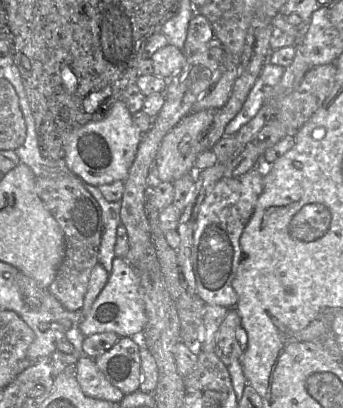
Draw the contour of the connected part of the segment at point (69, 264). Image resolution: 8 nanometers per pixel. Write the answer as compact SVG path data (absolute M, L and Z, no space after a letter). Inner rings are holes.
M72 172L51 177L36 177L35 187L37 195L60 225L65 239L65 255L48 290L68 311L81 310L91 272L99 262L103 235L101 207L82 180Z

